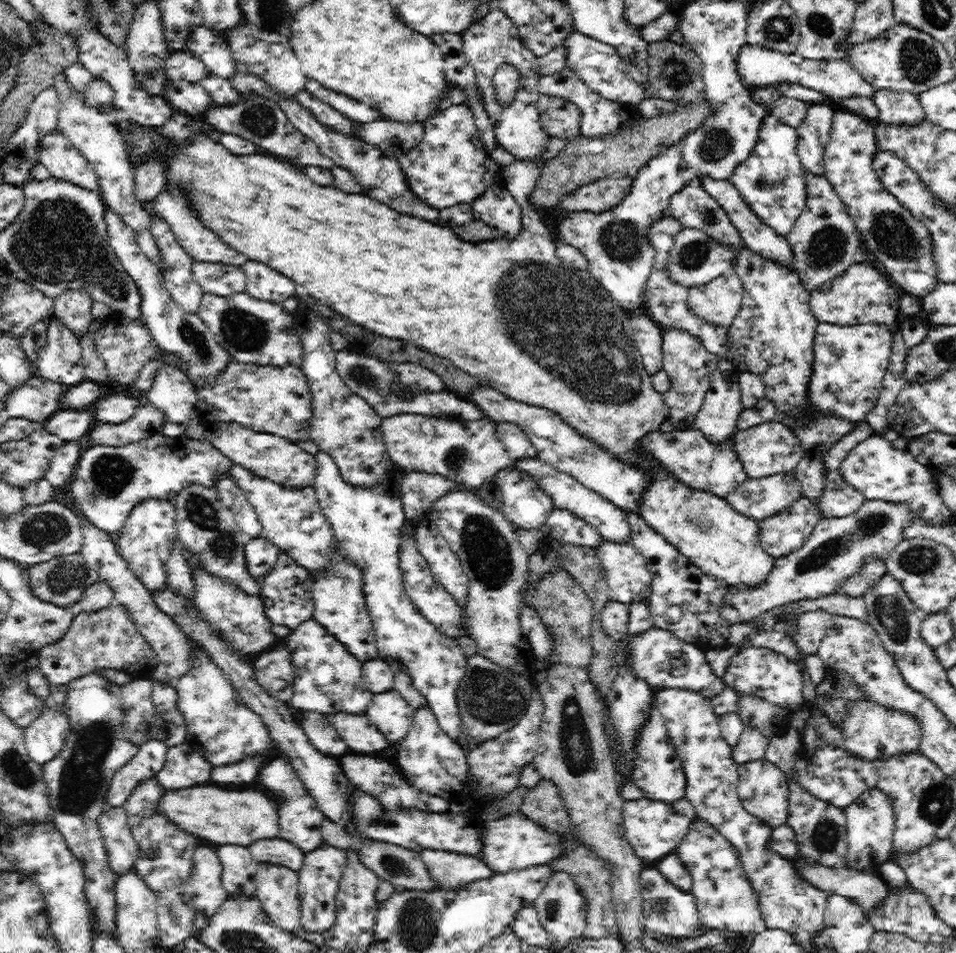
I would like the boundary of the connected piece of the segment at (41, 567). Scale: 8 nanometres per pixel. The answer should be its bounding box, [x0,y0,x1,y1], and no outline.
[30,553,101,607]

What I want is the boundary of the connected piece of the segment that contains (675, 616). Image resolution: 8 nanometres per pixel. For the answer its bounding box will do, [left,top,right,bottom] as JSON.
[626,512,804,659]

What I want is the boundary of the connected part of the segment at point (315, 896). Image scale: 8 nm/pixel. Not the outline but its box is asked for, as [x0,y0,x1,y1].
[298,842,346,933]

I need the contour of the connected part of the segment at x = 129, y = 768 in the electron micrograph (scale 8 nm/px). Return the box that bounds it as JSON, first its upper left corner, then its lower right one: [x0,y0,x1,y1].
[107,738,167,808]

